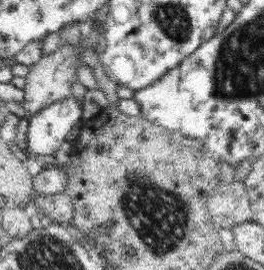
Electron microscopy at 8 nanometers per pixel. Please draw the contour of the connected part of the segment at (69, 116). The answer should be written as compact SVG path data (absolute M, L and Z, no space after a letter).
M71 96L29 117L25 151L28 157L54 155L76 132L82 113L82 106Z

